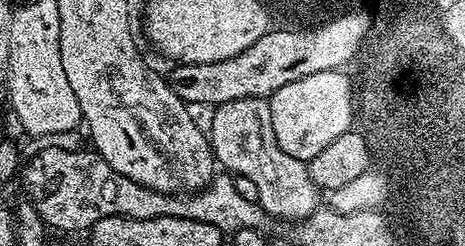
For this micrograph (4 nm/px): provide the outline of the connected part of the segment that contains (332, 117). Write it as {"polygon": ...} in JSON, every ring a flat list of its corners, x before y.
{"polygon":[[330,69,307,75,286,87,278,87,267,98,274,139,286,155,305,163,314,159,318,151,330,147,334,139,349,132,354,125,354,85,343,71]]}

